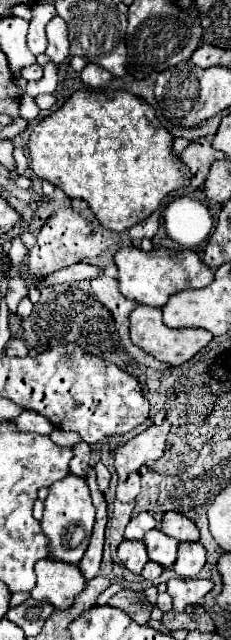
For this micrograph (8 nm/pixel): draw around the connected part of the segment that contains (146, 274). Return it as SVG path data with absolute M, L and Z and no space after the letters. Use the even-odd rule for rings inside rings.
M121 248L115 254L115 264L119 270L119 292L135 300L137 304L147 304L161 308L171 294L187 290L187 288L205 288L213 282L213 270L205 266L197 252L193 250L171 250L171 248L159 248L153 252L143 252L137 248Z

